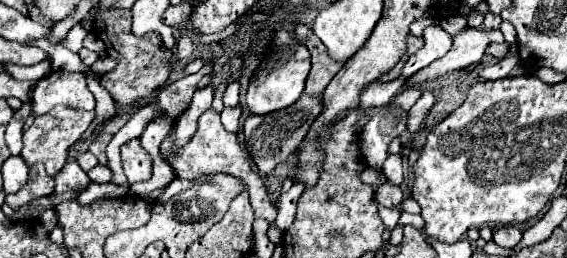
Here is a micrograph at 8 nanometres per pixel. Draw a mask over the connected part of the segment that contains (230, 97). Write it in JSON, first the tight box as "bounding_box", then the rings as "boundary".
{"bounding_box":[225,80,241,106],"boundary":[[[231,80],[227,90],[225,90],[225,106],[235,106],[239,102],[239,92],[241,92],[241,86],[239,86],[239,80]]]}

